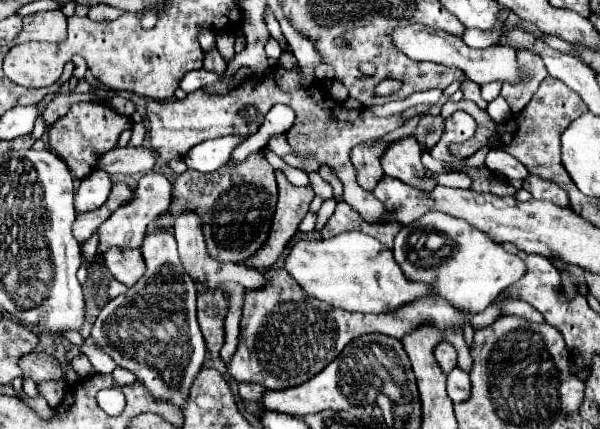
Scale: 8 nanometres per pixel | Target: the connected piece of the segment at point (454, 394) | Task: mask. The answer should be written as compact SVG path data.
M454 368L448 374L448 396L454 404L464 402L466 398L470 398L470 380L468 374L462 372L460 368Z

